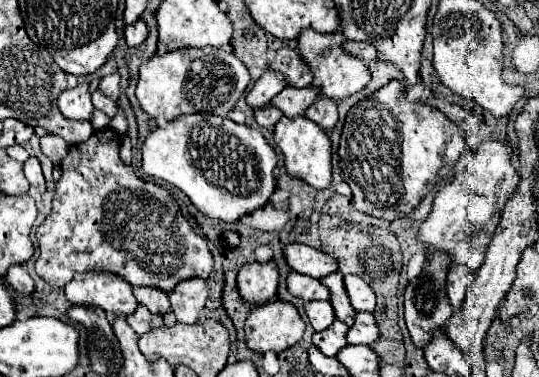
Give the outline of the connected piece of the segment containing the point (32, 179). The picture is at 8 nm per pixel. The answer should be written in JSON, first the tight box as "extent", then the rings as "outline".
{"extent":[23,156,45,192],"outline":[[[31,156],[25,164],[23,164],[23,172],[25,178],[29,180],[29,184],[33,188],[37,188],[37,192],[45,192],[45,180],[43,180],[43,172],[41,172],[41,164],[35,156]]]}

